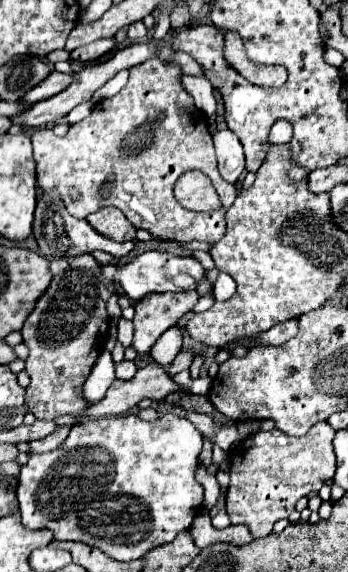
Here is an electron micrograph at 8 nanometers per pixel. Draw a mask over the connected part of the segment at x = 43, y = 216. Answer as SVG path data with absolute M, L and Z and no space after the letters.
M38 191L36 195L36 217L34 217L34 237L38 243L40 253L46 259L60 259L60 257L76 257L82 253L92 253L92 251L106 251L116 257L124 257L134 249L134 241L124 241L124 243L114 243L112 239L96 233L86 219L76 219L68 215L58 191Z

